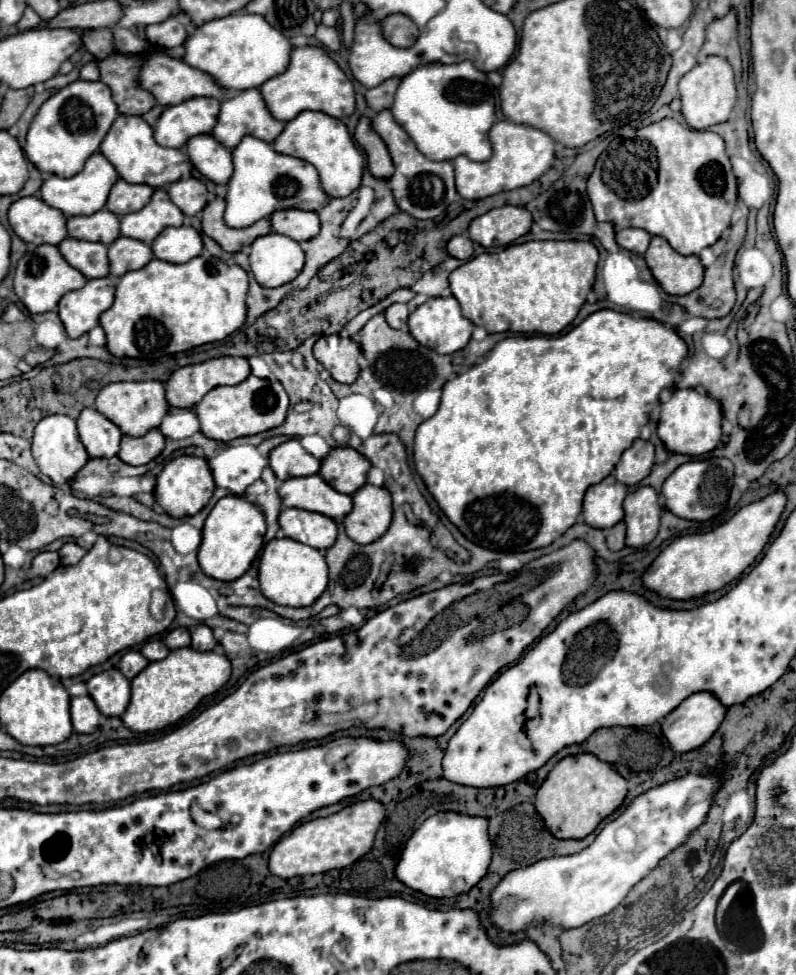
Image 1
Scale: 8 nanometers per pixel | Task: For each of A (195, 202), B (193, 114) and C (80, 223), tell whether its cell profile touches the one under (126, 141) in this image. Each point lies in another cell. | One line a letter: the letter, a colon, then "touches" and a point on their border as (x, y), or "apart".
A: touches (176, 179)
B: touches (163, 145)
C: apart

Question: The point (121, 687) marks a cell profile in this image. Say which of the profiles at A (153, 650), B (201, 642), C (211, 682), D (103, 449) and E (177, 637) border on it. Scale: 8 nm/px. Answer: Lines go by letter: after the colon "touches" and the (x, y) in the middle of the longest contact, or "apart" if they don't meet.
A: apart
B: apart
C: touches (129, 699)
D: apart
E: apart

